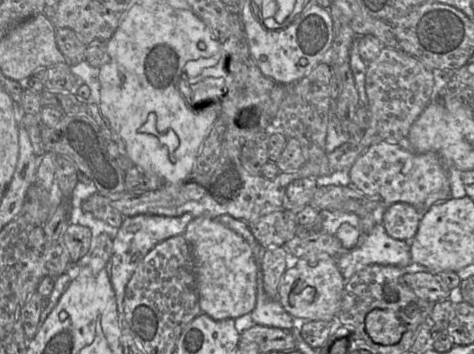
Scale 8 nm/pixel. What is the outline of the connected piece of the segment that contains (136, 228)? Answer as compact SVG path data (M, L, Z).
M189 213L177 217L148 214L124 217L121 226L117 229L116 236L113 238L112 256L106 264L106 270L115 292L118 321L122 330L125 330L124 298L126 286L137 266L158 243L176 235L183 235L192 219L193 217Z

